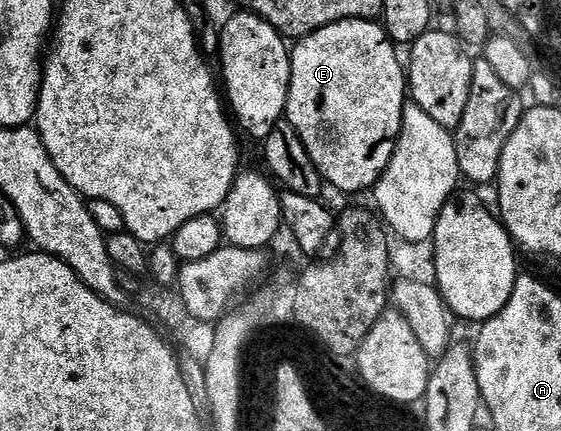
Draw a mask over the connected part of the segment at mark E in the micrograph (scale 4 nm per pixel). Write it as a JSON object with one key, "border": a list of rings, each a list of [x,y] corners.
{"border":[[[348,18],[324,26],[292,47],[285,118],[301,137],[314,168],[345,194],[372,191],[384,176],[397,146],[407,105],[407,70],[402,59],[397,59],[397,51],[384,25],[368,18]]]}

